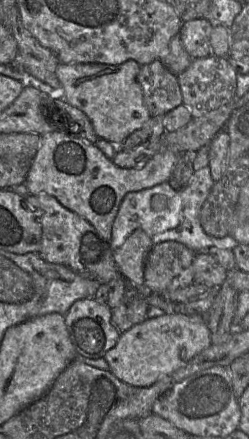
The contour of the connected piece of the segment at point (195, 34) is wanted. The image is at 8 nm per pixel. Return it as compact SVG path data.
M193 19L182 23L179 36L182 45L193 59L211 55L210 35L213 25L206 19Z

